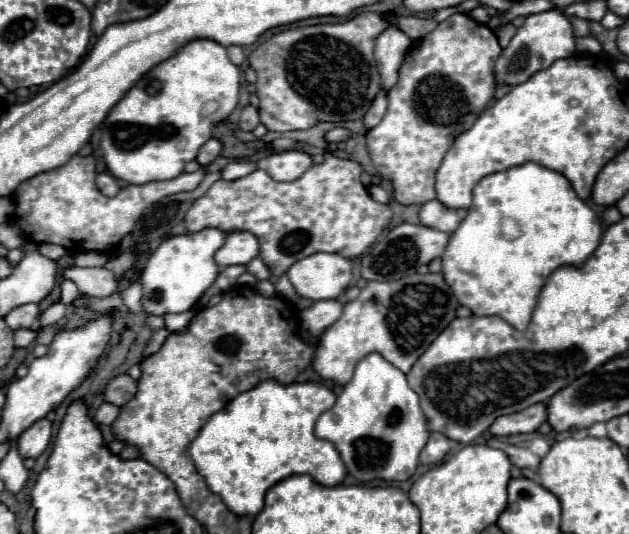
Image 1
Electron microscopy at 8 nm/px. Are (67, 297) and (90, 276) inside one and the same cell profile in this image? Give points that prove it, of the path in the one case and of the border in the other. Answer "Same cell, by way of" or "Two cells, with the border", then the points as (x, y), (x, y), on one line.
Two cells, with the border (62, 280), (73, 281), (73, 283), (75, 283), (75, 285), (77, 285), (77, 287), (79, 288), (81, 295)

